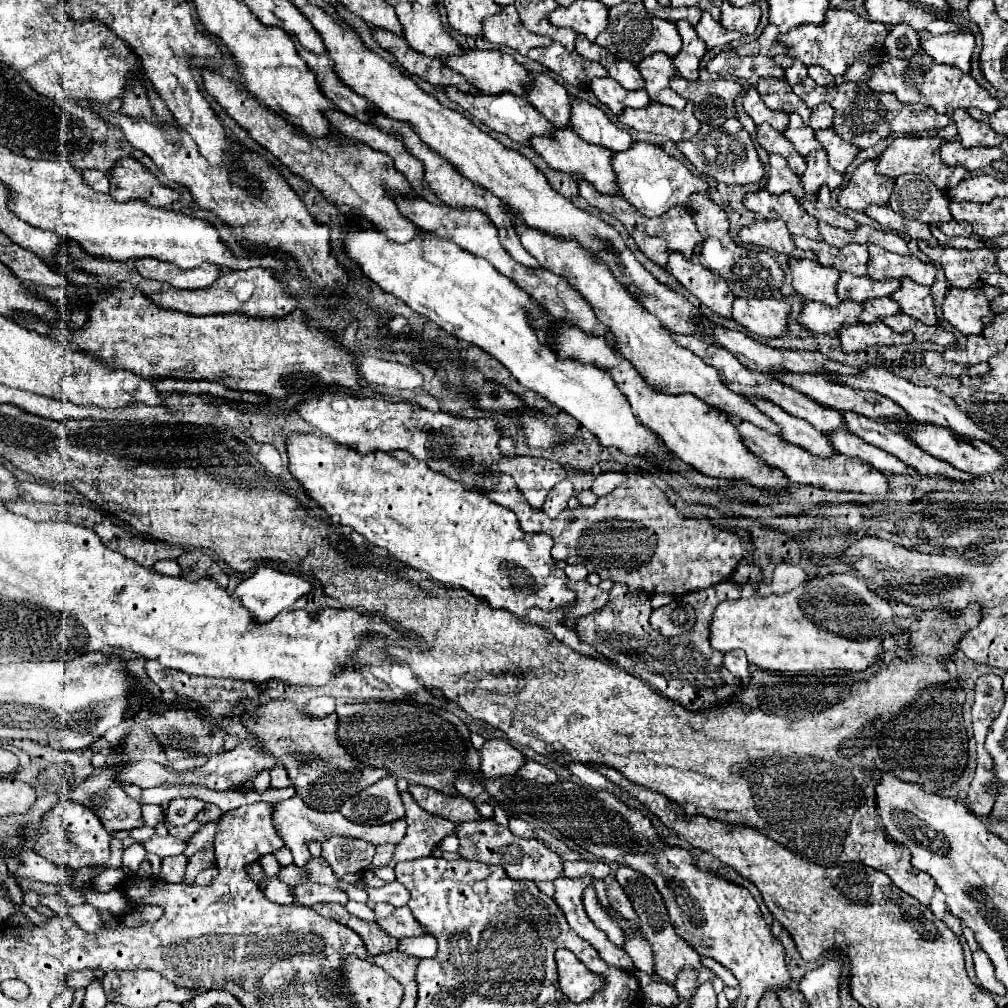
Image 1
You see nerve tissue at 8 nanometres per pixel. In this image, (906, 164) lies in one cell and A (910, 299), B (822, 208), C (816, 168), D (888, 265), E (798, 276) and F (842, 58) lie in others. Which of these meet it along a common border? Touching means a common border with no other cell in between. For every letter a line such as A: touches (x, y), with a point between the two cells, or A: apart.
A: apart
B: apart
C: apart
D: apart
E: apart
F: apart

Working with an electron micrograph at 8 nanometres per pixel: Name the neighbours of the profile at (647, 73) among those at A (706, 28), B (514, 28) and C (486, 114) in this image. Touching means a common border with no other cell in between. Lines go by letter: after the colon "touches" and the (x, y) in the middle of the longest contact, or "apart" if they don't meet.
A: apart
B: apart
C: apart

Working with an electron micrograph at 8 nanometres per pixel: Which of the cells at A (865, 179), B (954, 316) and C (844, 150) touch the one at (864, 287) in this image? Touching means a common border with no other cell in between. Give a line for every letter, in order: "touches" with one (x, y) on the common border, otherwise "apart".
A: apart
B: apart
C: apart

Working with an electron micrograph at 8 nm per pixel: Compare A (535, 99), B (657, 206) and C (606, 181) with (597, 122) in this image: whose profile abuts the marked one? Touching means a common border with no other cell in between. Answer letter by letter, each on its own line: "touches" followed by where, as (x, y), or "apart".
A: touches (569, 111)
B: touches (624, 149)
C: touches (589, 142)

